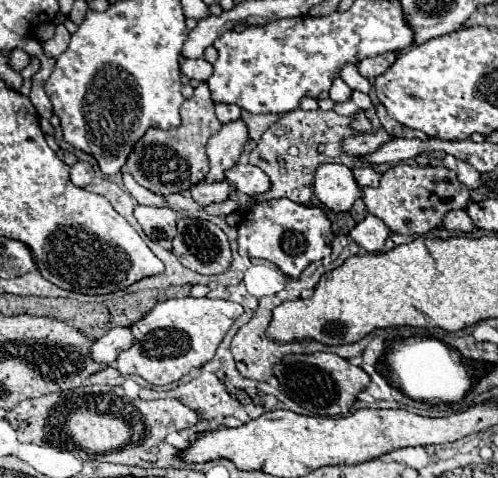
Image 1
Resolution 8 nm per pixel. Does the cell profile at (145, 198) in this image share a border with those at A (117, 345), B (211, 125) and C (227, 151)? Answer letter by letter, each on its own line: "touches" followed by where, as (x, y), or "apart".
A: apart
B: touches (141, 184)
C: apart

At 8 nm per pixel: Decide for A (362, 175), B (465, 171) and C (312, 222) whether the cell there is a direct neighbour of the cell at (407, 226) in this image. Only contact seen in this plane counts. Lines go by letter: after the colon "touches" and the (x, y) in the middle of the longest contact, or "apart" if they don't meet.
A: touches (373, 186)
B: touches (457, 177)
C: apart

